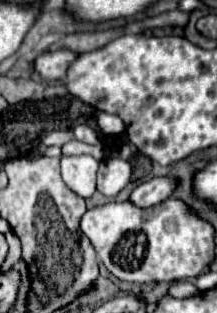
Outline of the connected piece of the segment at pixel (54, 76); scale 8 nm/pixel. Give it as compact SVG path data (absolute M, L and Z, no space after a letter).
M56 49L56 51L44 51L32 59L32 69L40 75L42 81L64 81L66 73L70 69L70 61L74 61L78 53L70 49Z

